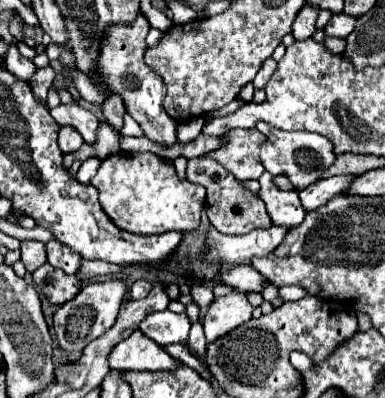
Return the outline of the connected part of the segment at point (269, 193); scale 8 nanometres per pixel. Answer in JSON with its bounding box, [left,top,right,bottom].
[260,174,306,228]

